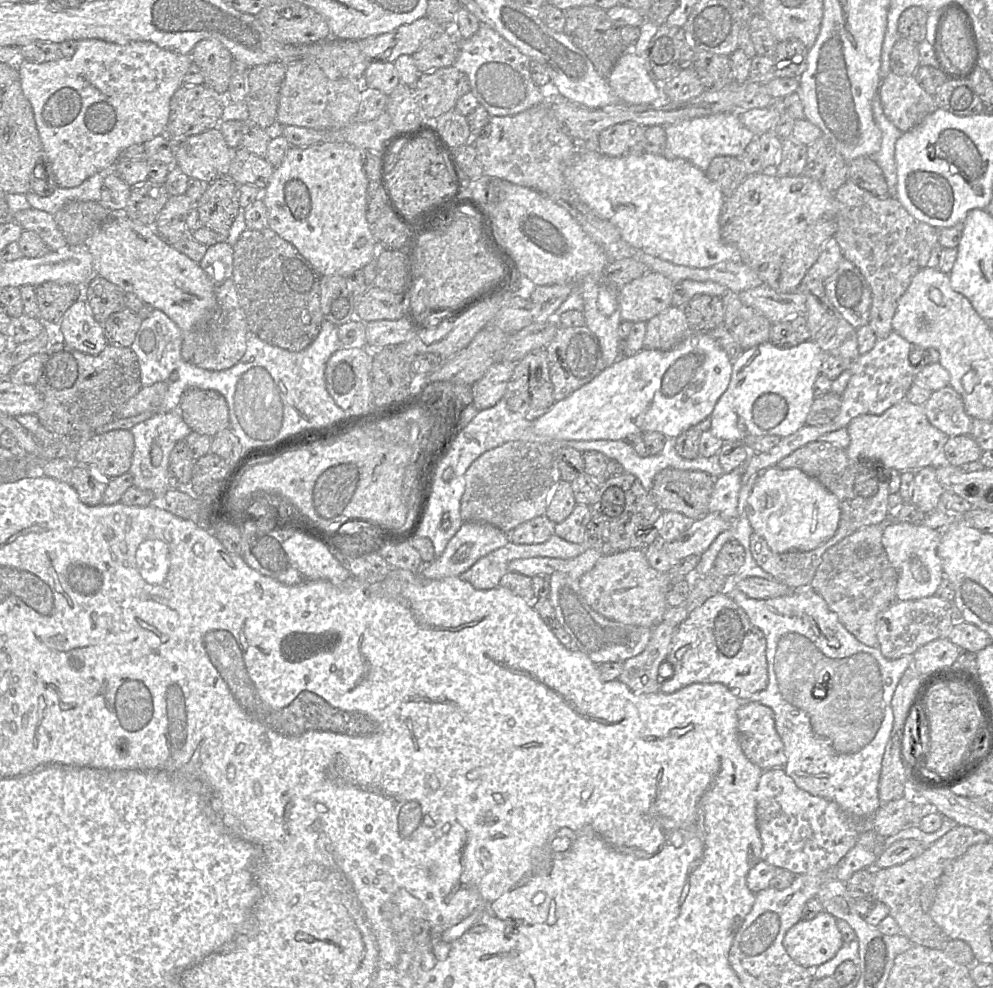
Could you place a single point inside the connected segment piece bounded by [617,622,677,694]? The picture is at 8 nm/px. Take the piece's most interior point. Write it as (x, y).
(640, 673)

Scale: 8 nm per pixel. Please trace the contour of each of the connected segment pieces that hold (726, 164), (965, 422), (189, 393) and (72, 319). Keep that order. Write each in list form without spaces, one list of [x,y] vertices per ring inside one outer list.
[[[731,156],[715,157],[706,175],[719,185],[725,199],[731,197],[748,177],[742,158]]]
[[[952,387],[932,392],[923,408],[930,424],[947,436],[970,434],[972,418],[965,411],[962,397]]]
[[[187,389],[178,410],[192,431],[210,437],[230,427],[228,404],[215,390]]]
[[[83,297],[65,312],[57,334],[68,346],[91,355],[99,354],[108,345],[103,324],[94,318]]]

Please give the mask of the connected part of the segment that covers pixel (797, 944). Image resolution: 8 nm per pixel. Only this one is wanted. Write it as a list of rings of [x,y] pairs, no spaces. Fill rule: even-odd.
[[[821,911],[810,920],[800,920],[789,928],[783,945],[799,965],[814,969],[832,959],[844,945],[837,919]]]

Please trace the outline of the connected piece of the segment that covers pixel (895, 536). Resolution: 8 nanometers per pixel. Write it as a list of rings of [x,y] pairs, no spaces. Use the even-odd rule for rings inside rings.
[[[884,523],[882,545],[890,563],[898,573],[897,600],[917,600],[937,594],[938,587],[944,577],[942,561],[937,555],[942,534],[943,530],[929,528],[923,523]]]

